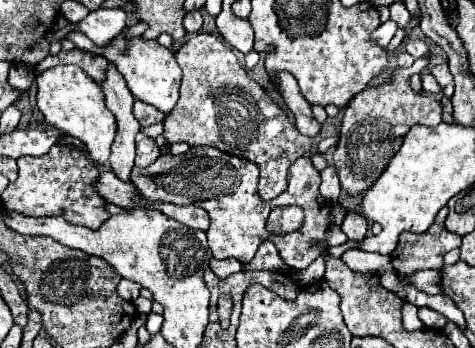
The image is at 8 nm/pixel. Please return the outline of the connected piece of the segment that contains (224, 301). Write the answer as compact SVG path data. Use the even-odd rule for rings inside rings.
M223 293L223 295L219 297L219 319L221 319L221 327L223 327L223 329L229 327L231 311L233 311L233 299Z

